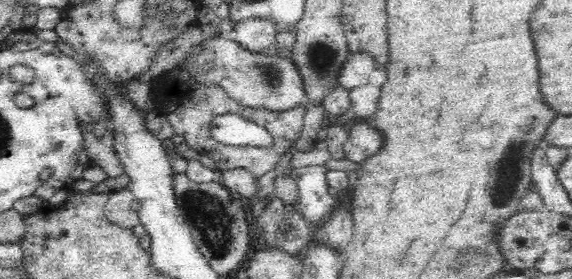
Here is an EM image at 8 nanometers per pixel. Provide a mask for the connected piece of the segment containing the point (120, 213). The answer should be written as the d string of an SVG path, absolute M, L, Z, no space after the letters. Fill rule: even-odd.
M130 188L108 194L104 203L105 217L121 227L134 227L140 223L136 197Z

